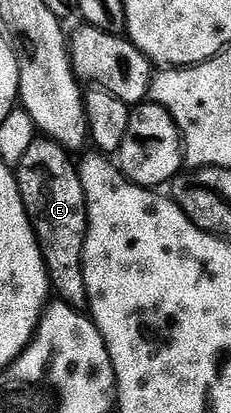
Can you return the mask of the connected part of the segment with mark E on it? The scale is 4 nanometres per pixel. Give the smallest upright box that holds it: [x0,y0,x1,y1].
[18,135,88,287]

